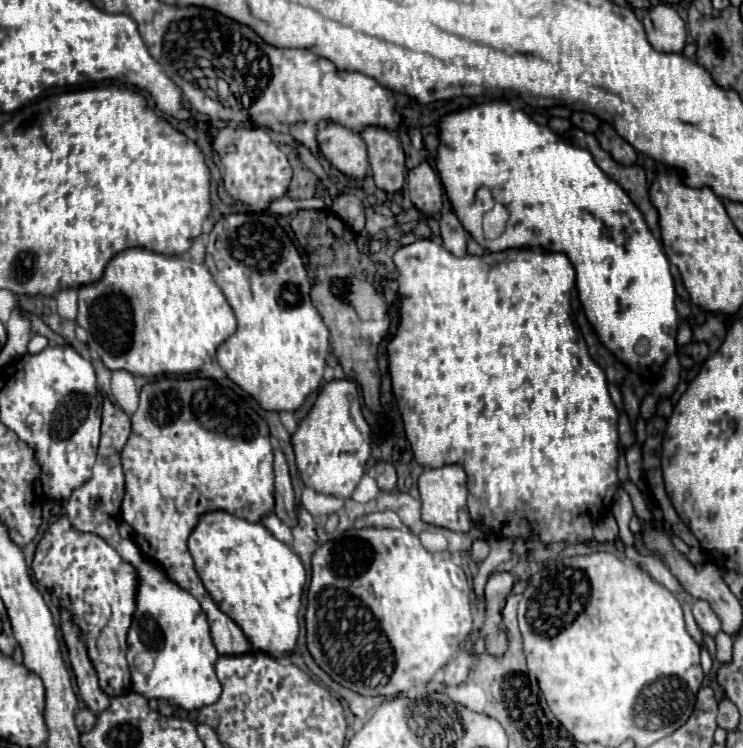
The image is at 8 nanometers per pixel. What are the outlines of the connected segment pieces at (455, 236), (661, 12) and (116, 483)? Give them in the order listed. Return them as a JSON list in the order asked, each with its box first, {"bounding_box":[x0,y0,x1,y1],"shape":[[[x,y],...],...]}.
[{"bounding_box":[441,212,467,256],"shape":[[[455,212],[441,216],[441,238],[443,238],[443,246],[451,254],[455,254],[455,256],[467,254],[467,232],[461,226]]]},{"bounding_box":[645,2,685,52],"shape":[[[661,2],[653,6],[645,20],[645,32],[651,46],[659,52],[681,52],[685,46],[685,22],[673,10],[673,6]]]},{"bounding_box":[65,400,131,542],"shape":[[[109,400],[103,402],[103,424],[101,424],[101,442],[97,452],[97,462],[93,466],[93,476],[83,486],[75,488],[71,498],[65,504],[67,518],[71,520],[73,528],[81,532],[91,532],[101,536],[103,540],[111,542],[117,534],[117,526],[121,522],[121,500],[125,494],[125,478],[121,468],[121,450],[131,434],[131,418]]]}]

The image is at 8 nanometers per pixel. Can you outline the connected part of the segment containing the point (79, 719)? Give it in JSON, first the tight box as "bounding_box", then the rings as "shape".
{"bounding_box":[75,708,95,732],"shape":[[[83,708],[75,714],[75,722],[77,722],[77,728],[79,732],[89,732],[95,724],[95,714],[89,710],[89,708]]]}

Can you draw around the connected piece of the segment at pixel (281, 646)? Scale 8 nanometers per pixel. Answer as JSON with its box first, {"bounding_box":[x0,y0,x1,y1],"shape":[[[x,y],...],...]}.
{"bounding_box":[187,510,307,656],"shape":[[[211,510],[199,518],[199,524],[193,528],[187,546],[205,590],[211,594],[215,604],[241,626],[241,630],[251,640],[253,650],[261,650],[271,656],[285,656],[295,650],[299,634],[297,612],[301,606],[301,594],[307,574],[299,556],[287,544],[273,538],[271,532],[259,522],[251,524],[229,512]]]}

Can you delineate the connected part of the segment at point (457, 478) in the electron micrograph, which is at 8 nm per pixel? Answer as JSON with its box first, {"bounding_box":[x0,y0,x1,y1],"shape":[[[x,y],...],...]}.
{"bounding_box":[419,464,473,532],"shape":[[[451,464],[451,466],[441,466],[435,470],[425,470],[419,476],[419,492],[421,492],[421,512],[423,520],[433,526],[441,526],[453,532],[469,532],[473,526],[473,520],[467,512],[467,474],[463,472],[461,466]]]}

